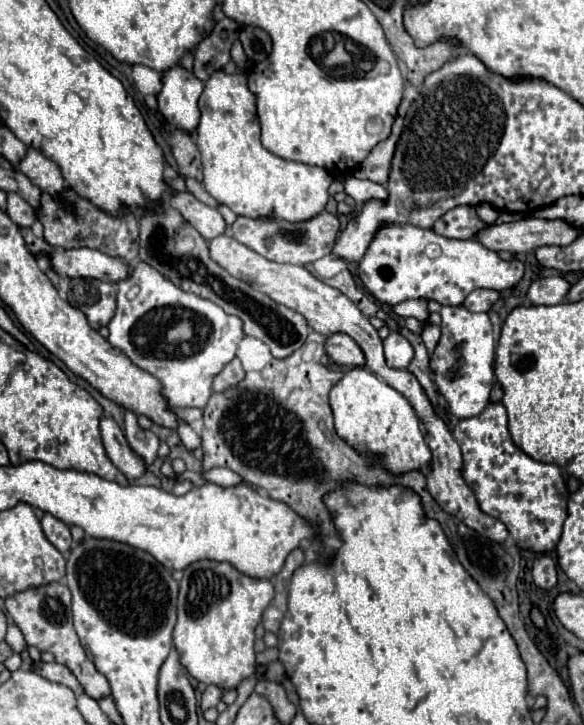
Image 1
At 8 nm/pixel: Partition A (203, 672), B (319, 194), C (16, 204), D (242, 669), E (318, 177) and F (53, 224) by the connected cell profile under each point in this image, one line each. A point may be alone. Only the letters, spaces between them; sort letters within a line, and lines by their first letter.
A D
B E
C
F

